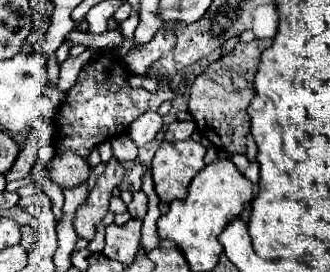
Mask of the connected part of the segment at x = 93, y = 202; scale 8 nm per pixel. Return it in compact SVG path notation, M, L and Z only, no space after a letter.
M111 158L107 162L107 170L101 174L101 178L97 178L97 184L91 188L87 200L77 208L73 226L79 238L91 240L95 236L97 226L107 214L111 192L115 186L121 184L123 174L125 174L125 168L115 158Z

